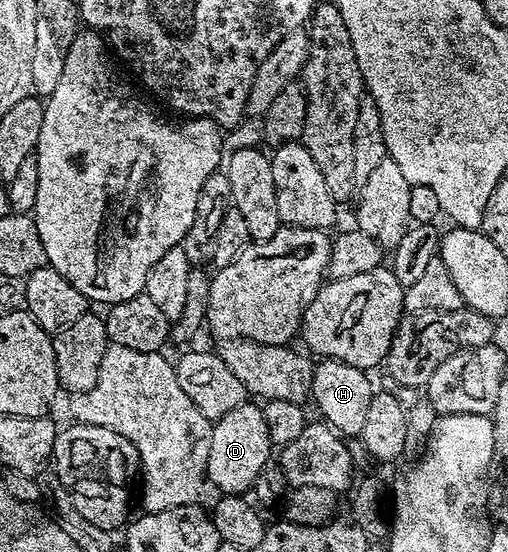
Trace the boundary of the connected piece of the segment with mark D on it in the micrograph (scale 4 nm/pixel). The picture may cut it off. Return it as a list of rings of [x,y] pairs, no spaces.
[[[246,400],[234,412],[226,412],[226,416],[215,419],[210,436],[210,456],[208,457],[207,481],[220,489],[221,495],[234,494],[244,496],[255,487],[258,472],[262,472],[264,465],[273,457],[274,447],[270,440],[270,431],[266,429],[266,416],[263,409],[255,401]]]

